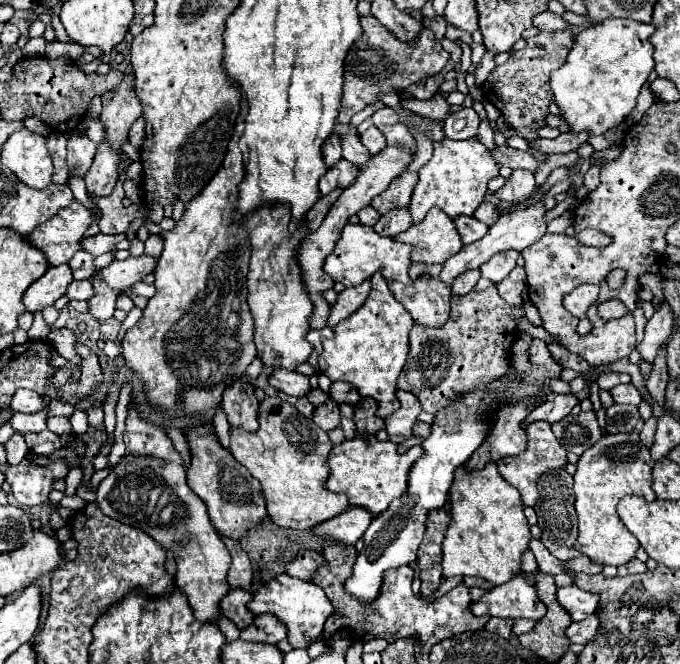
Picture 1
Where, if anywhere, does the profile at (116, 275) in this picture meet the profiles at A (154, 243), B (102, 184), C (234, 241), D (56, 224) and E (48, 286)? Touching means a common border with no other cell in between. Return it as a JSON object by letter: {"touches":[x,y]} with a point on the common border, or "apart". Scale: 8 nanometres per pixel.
{"A":{"touches":[151,254]},"B":"apart","C":{"touches":[156,264]},"D":"apart","E":"apart"}

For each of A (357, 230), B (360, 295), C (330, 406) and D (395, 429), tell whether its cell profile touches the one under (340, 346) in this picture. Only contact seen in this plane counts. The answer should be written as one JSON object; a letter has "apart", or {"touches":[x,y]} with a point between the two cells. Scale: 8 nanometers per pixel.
{"A":{"touches":[382,274]},"B":{"touches":[357,308]},"C":"apart","D":{"touches":[397,408]}}

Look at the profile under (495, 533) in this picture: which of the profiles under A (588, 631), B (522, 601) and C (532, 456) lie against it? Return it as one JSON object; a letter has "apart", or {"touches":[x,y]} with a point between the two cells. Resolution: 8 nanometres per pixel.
{"A":"apart","B":{"touches":[506,581]},"C":{"touches":[510,484]}}

